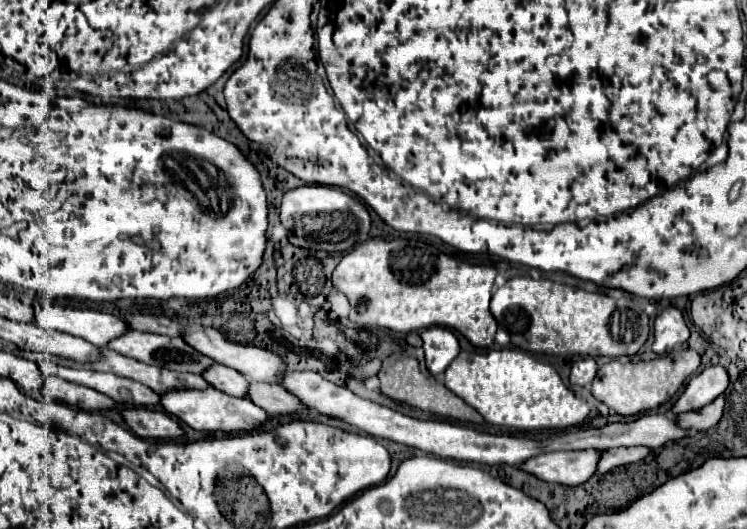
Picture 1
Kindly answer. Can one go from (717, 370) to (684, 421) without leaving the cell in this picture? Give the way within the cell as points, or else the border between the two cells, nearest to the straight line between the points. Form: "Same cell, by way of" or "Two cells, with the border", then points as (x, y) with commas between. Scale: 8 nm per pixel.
Two cells, with the border (675, 414), (698, 411), (701, 407), (712, 403), (717, 397), (722, 396)

